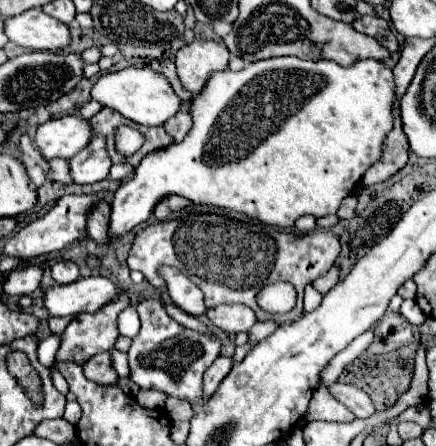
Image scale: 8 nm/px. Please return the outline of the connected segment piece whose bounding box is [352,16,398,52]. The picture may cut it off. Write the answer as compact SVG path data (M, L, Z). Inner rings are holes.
M358 16L352 24L358 32L376 38L384 48L388 48L390 52L398 52L398 40L392 34L390 26L386 20L378 18L378 16Z

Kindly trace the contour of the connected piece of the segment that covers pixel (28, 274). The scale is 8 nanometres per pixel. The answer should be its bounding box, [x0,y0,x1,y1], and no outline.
[4,264,42,294]

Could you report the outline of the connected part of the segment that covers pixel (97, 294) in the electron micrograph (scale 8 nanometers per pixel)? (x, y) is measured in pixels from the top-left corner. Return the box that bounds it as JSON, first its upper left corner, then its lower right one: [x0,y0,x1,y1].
[44,276,120,316]

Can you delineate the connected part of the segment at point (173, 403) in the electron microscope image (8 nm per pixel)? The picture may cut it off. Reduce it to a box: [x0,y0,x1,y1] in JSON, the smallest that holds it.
[164,398,194,420]

